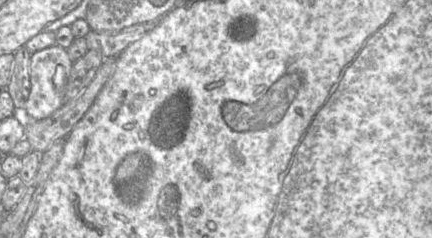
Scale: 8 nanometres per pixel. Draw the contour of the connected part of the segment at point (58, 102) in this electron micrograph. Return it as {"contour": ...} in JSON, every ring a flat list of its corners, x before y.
{"contour":[[56,44,32,53,30,94,25,105,28,117,44,119,63,105,72,66,66,49]]}

